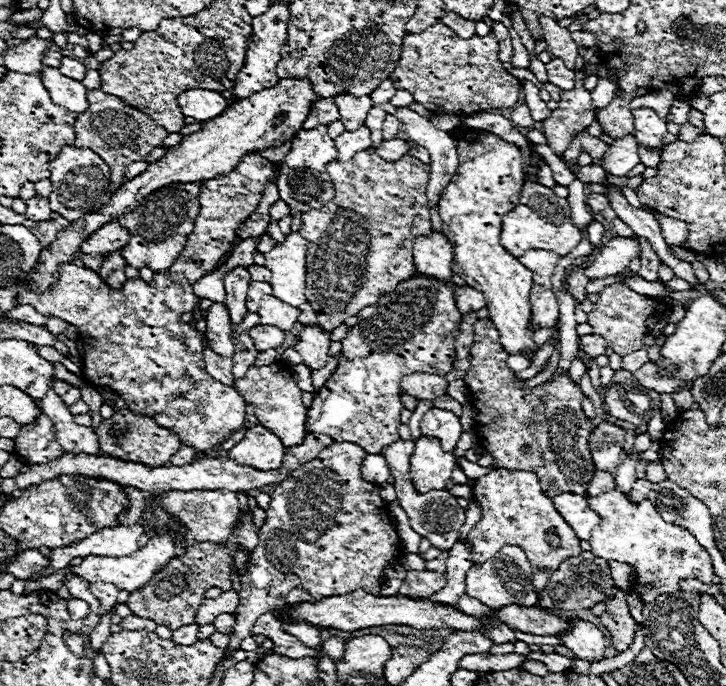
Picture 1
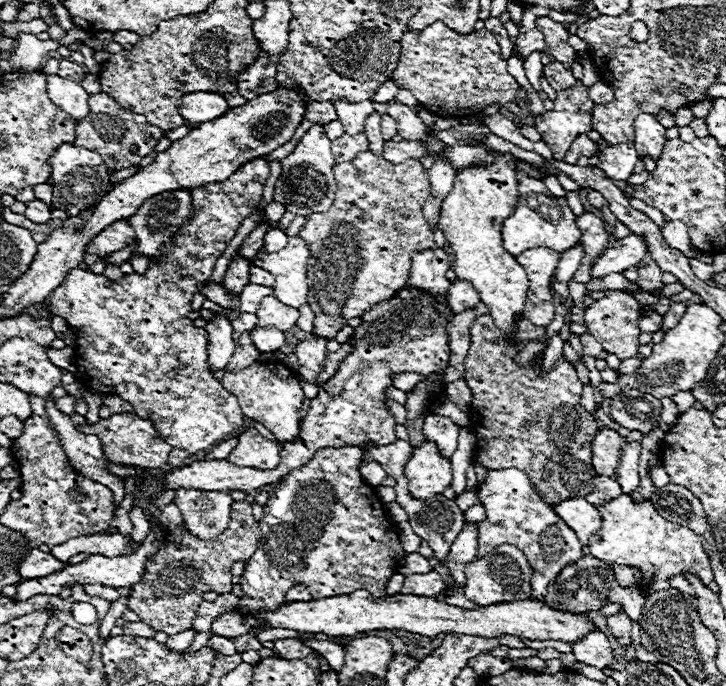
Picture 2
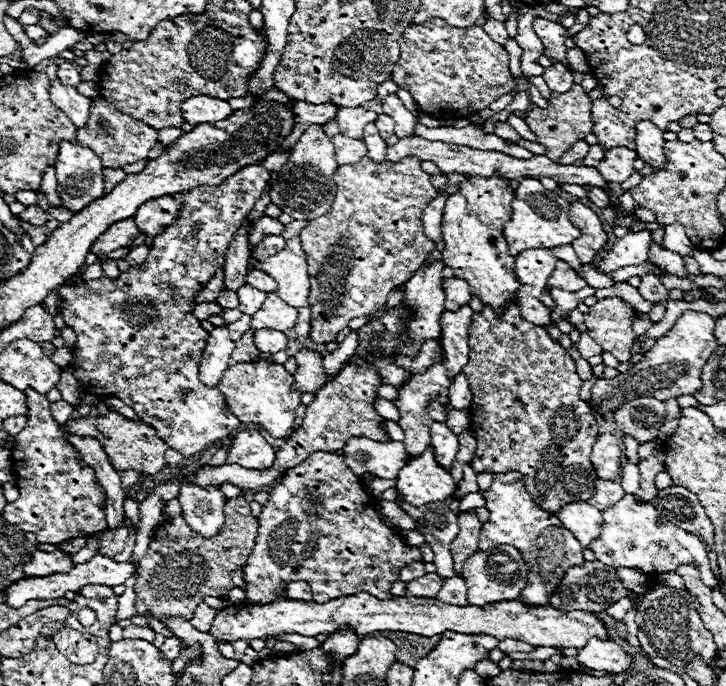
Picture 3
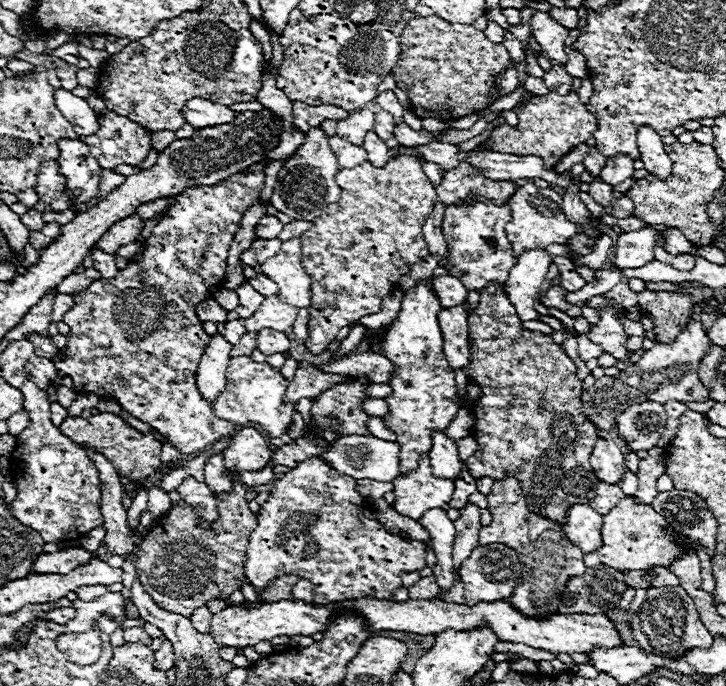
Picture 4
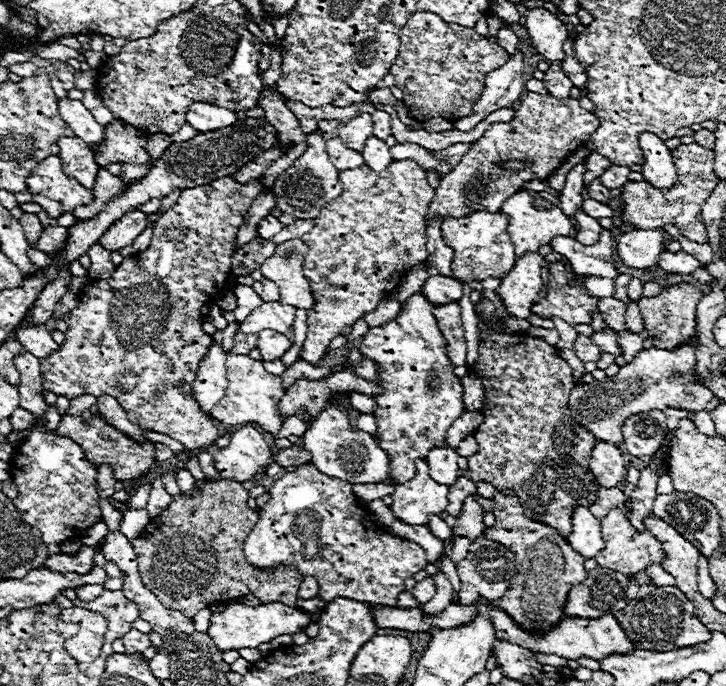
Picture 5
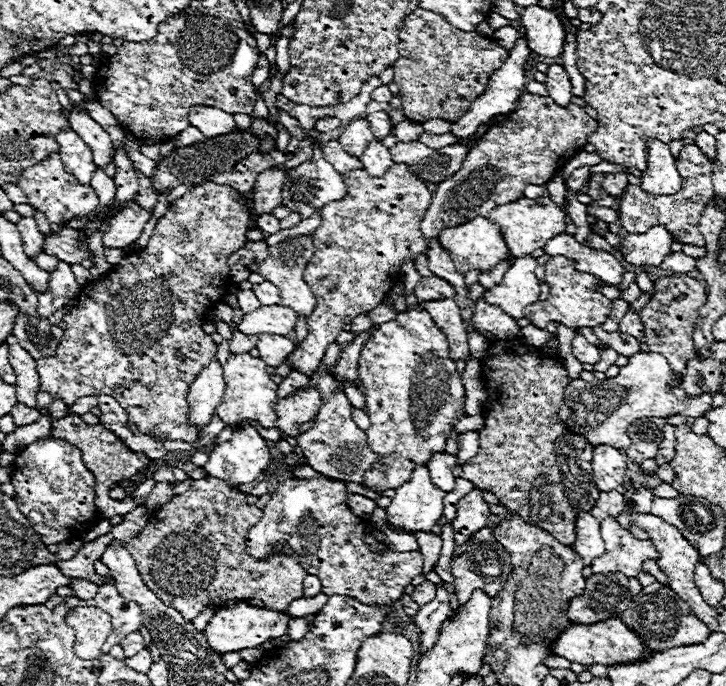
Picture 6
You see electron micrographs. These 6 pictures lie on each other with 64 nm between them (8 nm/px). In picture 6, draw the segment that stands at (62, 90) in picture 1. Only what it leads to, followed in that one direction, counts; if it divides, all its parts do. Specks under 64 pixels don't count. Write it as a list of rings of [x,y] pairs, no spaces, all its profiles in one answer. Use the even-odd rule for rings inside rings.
[[[62,108],[62,114],[66,114],[72,130],[92,148],[94,164],[98,168],[104,168],[108,162],[112,162],[112,140],[108,132],[90,118],[90,114],[68,108]]]

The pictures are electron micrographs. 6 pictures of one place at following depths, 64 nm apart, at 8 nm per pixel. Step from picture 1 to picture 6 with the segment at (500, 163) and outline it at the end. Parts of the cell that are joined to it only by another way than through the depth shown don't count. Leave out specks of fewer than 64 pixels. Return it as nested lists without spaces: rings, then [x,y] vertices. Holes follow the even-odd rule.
[[[474,218],[462,226],[452,226],[440,232],[440,244],[450,252],[452,262],[458,270],[458,274],[466,274],[468,270],[478,270],[478,272],[488,272],[502,260],[510,258],[510,248],[506,246],[502,232],[496,224],[492,224],[488,218]]]

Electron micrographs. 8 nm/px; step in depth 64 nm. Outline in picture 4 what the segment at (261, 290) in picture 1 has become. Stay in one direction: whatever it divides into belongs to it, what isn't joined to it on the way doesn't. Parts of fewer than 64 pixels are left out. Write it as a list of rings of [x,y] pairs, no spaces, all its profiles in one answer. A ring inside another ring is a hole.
[[[242,284],[236,288],[238,294],[238,314],[240,318],[250,318],[250,314],[254,314],[254,310],[258,310],[258,306],[264,302],[264,296],[258,294],[250,284]]]

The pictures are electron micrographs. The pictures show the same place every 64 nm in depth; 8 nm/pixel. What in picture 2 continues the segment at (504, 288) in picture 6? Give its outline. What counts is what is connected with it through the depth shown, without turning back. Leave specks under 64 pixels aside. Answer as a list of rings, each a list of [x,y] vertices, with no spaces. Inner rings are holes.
[[[546,248],[526,250],[516,256],[528,272],[528,300],[524,316],[536,326],[548,326],[554,320],[554,302],[550,294],[550,276],[560,260],[560,254]]]

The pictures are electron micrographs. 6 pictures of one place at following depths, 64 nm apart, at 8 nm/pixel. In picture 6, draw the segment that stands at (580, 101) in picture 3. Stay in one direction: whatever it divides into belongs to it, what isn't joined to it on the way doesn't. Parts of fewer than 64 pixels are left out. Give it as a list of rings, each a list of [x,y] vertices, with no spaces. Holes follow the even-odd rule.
[[[522,94],[522,98],[518,100],[518,108],[512,112],[510,120],[502,122],[502,126],[490,126],[490,130],[484,134],[482,142],[474,144],[474,150],[468,152],[468,156],[462,162],[462,168],[438,184],[438,188],[432,196],[432,204],[426,210],[422,226],[420,226],[426,240],[430,242],[432,236],[438,236],[440,230],[444,230],[448,226],[468,222],[476,216],[488,216],[496,206],[520,198],[528,184],[546,184],[586,144],[588,136],[596,128],[598,128],[598,122],[594,118],[590,118],[584,112],[584,108],[580,108],[576,104],[562,108],[562,106],[556,106],[556,102],[550,96]]]

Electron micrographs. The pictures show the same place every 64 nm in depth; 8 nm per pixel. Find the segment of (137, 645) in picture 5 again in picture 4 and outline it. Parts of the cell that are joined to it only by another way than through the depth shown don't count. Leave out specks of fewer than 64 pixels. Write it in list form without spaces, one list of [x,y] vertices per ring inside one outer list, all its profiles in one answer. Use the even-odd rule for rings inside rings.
[[[126,628],[124,630],[124,640],[126,642],[142,642],[142,644],[152,644],[152,636],[146,634],[142,628]]]

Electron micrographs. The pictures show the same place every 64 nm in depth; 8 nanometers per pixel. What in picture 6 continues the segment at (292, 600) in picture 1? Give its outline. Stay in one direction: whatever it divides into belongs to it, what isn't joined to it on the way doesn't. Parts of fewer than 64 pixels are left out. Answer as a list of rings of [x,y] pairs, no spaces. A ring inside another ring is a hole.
[[[308,574],[306,578],[304,578],[304,598],[312,598],[312,596],[316,596],[318,592],[320,592],[320,580],[316,578],[316,576],[312,576],[312,574]]]

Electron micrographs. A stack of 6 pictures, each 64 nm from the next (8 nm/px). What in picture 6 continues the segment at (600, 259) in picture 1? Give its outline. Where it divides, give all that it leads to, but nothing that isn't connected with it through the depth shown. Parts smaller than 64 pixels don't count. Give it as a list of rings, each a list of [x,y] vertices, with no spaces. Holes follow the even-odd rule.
[[[654,226],[644,234],[626,234],[620,242],[620,254],[624,256],[626,262],[634,266],[660,266],[664,256],[670,254],[670,244],[672,244],[670,232],[664,226]]]

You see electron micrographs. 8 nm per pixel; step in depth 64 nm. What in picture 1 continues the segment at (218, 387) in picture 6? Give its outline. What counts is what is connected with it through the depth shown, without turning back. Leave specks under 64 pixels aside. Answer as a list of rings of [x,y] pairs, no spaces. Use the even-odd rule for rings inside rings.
[[[214,302],[206,310],[206,324],[208,324],[208,344],[210,348],[226,358],[232,358],[234,354],[234,342],[232,342],[232,328],[230,328],[230,314],[224,304]]]

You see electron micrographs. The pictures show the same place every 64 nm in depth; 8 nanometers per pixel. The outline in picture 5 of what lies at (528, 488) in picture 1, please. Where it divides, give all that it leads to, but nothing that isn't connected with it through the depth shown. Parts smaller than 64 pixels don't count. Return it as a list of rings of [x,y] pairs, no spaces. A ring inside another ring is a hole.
[[[496,490],[492,502],[492,514],[496,516],[496,522],[494,526],[484,530],[484,536],[504,544],[510,552],[516,554],[516,560],[526,568],[526,584],[514,584],[514,588],[510,588],[508,594],[498,598],[494,604],[504,608],[516,622],[526,628],[548,630],[564,616],[564,604],[570,586],[586,578],[584,558],[576,550],[572,550],[568,540],[562,538],[558,530],[526,518],[518,496],[506,496],[504,492]]]

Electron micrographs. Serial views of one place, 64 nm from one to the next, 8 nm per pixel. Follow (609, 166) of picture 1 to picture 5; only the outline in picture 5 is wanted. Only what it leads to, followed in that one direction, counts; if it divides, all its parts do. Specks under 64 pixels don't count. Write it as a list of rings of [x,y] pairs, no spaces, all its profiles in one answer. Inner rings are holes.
[[[612,164],[612,166],[600,176],[600,180],[602,180],[602,184],[608,186],[608,188],[618,188],[618,186],[624,186],[624,184],[628,182],[628,174],[630,174],[630,172],[632,172],[632,170],[630,170],[628,166]]]

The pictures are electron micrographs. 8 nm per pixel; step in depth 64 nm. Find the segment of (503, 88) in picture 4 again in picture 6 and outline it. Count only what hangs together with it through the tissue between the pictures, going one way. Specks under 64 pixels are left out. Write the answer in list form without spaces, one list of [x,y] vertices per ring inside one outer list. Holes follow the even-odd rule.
[[[518,34],[518,40],[514,44],[514,48],[510,50],[510,56],[506,60],[506,64],[492,74],[490,78],[490,84],[486,86],[486,94],[482,94],[482,98],[476,98],[476,102],[470,106],[468,114],[464,114],[458,122],[452,124],[452,134],[456,136],[470,136],[476,132],[476,128],[486,122],[488,118],[492,118],[494,114],[502,114],[502,112],[512,112],[516,108],[516,102],[518,98],[526,92],[526,76],[524,76],[524,66],[526,66],[526,60],[530,56],[530,48],[528,48],[528,42],[524,38],[524,34]]]

